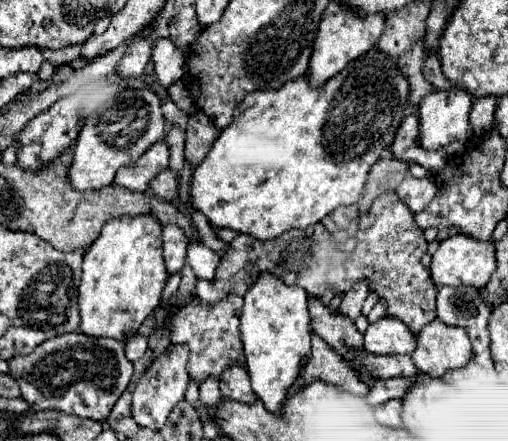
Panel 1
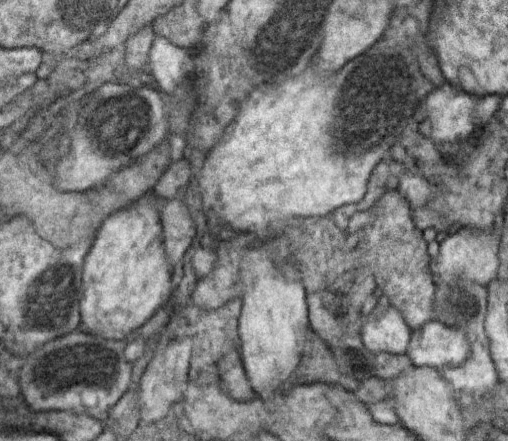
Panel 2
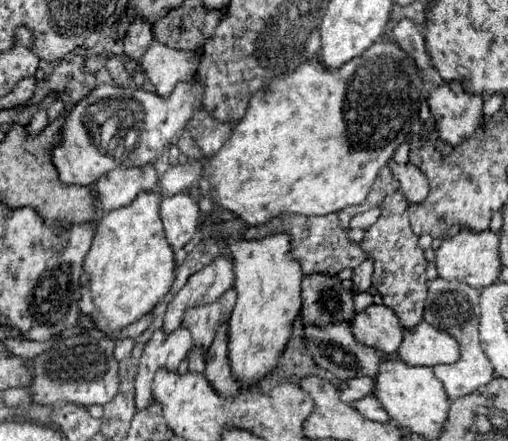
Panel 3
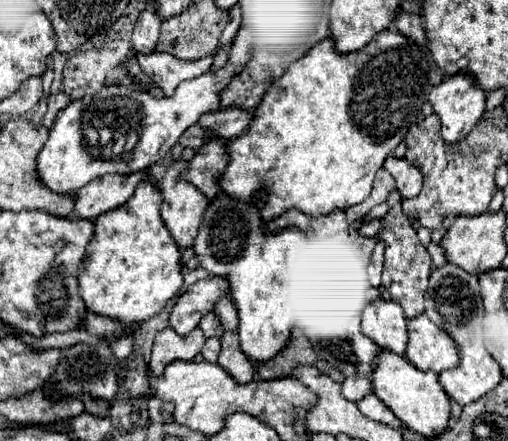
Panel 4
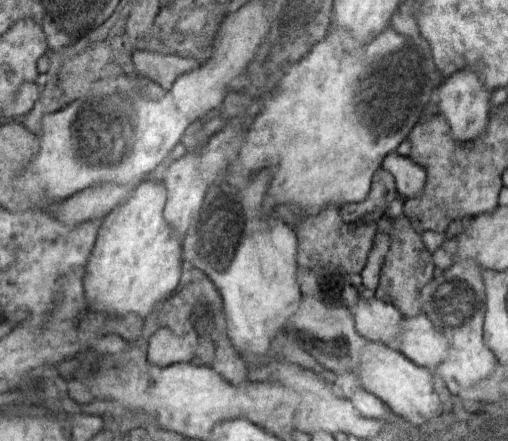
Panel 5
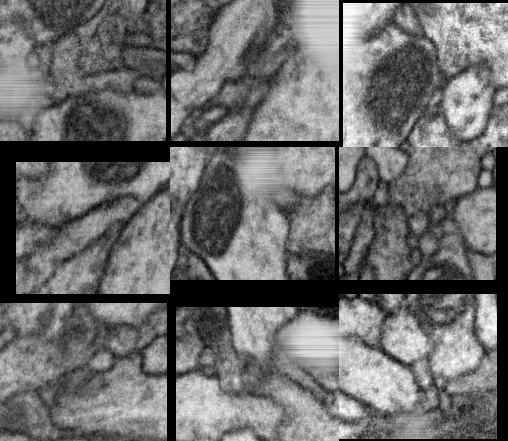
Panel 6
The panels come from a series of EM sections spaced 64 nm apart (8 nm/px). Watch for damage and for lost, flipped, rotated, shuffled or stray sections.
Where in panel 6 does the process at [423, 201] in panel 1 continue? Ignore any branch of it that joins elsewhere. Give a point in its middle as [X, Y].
[390, 162]

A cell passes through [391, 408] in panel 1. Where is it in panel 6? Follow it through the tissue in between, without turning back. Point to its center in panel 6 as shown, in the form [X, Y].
[346, 407]

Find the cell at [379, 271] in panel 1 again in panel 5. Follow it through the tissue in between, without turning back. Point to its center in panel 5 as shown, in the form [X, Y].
[408, 269]

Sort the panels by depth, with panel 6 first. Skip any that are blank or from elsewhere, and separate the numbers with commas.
6, 5, 4, 3, 2, 1

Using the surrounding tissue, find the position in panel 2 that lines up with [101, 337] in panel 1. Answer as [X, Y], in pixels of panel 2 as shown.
[101, 337]

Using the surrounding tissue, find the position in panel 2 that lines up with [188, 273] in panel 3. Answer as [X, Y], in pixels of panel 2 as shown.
[188, 282]

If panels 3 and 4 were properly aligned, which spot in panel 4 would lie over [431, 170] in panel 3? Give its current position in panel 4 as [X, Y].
[425, 168]

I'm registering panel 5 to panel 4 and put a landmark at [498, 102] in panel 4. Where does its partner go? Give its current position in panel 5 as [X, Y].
[500, 103]

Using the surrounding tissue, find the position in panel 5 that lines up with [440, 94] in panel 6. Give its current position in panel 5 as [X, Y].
[439, 93]

